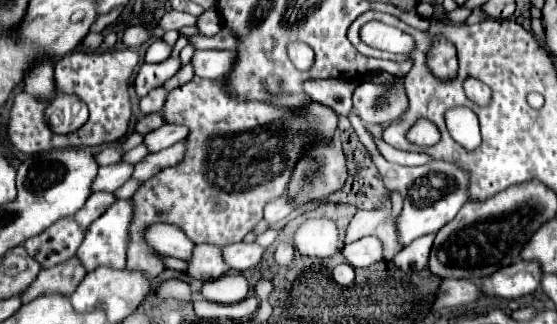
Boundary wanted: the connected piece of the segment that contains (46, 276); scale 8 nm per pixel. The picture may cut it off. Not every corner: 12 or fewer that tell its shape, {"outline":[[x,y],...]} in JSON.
{"outline":[[76,261],[42,269],[22,293],[22,303],[40,295],[72,295],[86,271]]}

